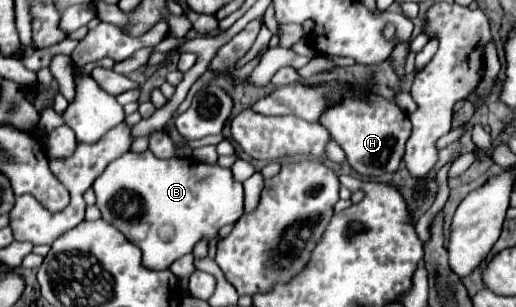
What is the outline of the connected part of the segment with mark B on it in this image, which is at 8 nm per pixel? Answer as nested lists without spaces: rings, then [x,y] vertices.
[[[151,150],[127,152],[113,160],[93,182],[93,190],[101,216],[141,248],[143,262],[151,270],[167,270],[177,258],[189,254],[199,240],[211,240],[225,224],[237,222],[243,214],[243,186],[233,180],[229,168],[199,164],[191,158],[161,160]]]

